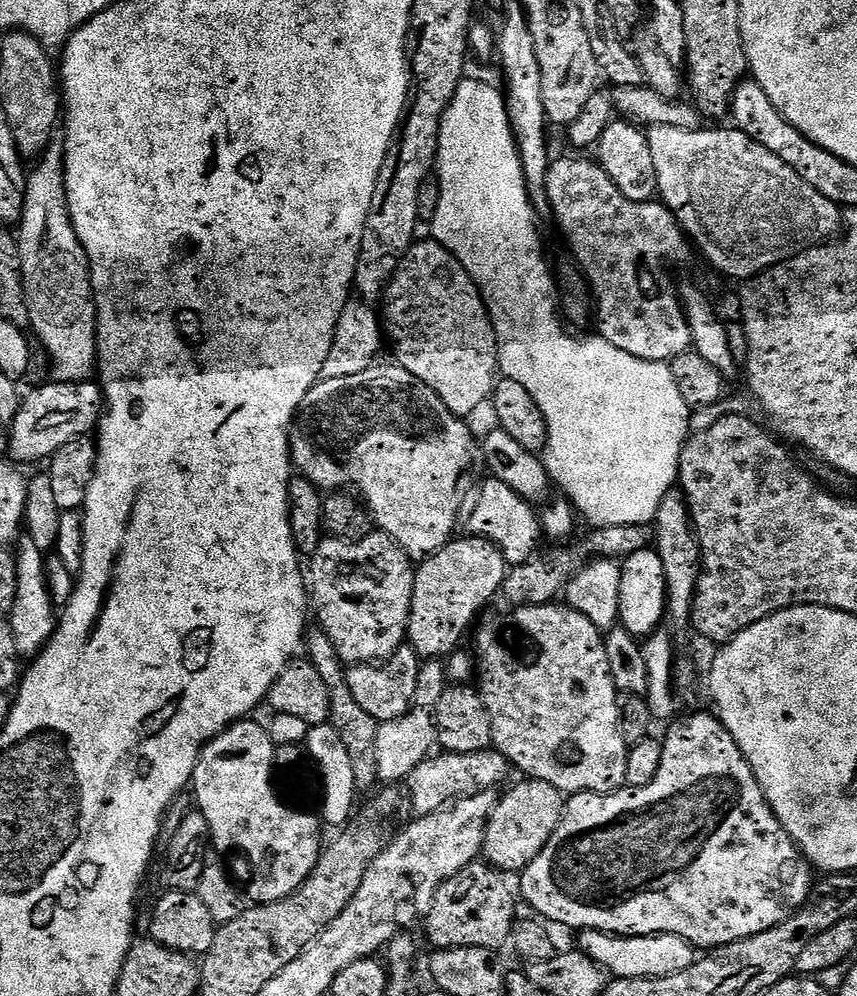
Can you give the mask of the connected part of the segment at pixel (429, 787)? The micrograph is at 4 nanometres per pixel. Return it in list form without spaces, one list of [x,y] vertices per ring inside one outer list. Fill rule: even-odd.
[[[492,748],[474,754],[441,751],[423,760],[408,775],[406,787],[408,787],[408,796],[412,799],[412,808],[416,811],[415,815],[429,816],[437,812],[439,808],[446,808],[449,804],[453,804],[455,800],[499,789],[499,784],[507,785],[508,775],[513,775],[513,772],[512,763],[502,753]]]

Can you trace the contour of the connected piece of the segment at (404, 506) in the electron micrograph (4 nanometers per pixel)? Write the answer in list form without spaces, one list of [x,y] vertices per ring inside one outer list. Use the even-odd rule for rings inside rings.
[[[377,362],[372,367],[362,370],[362,374],[350,374],[346,378],[330,378],[329,380],[321,379],[306,394],[306,398],[302,398],[300,408],[296,411],[296,417],[292,419],[292,426],[288,433],[288,451],[292,455],[292,467],[297,473],[300,472],[305,481],[309,484],[316,485],[317,488],[328,494],[336,494],[341,490],[348,490],[353,484],[357,488],[359,499],[365,508],[368,509],[368,515],[372,517],[373,525],[384,535],[389,536],[395,544],[405,552],[413,561],[423,562],[432,556],[438,550],[442,550],[448,545],[448,541],[457,535],[456,523],[461,523],[462,512],[460,516],[460,487],[471,478],[482,464],[482,444],[474,433],[468,429],[469,421],[467,419],[455,416],[446,406],[446,402],[442,402],[442,398],[438,398],[438,394],[434,394],[434,390],[430,390],[430,386],[426,386],[418,378],[414,378],[414,374],[410,374],[410,370],[406,370],[401,364],[389,362]]]

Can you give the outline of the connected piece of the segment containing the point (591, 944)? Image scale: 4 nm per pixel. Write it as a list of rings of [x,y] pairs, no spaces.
[[[580,932],[579,951],[589,956],[595,964],[599,964],[605,973],[613,977],[625,976],[665,976],[678,974],[686,970],[686,966],[696,963],[697,949],[688,940],[678,938],[674,934],[665,936],[612,936],[609,932]]]

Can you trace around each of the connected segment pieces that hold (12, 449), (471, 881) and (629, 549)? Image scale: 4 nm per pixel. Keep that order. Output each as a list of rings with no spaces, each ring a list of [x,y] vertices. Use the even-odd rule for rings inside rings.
[[[51,383],[34,389],[29,396],[25,395],[21,399],[20,409],[10,421],[9,428],[12,429],[8,432],[6,452],[17,465],[36,464],[39,460],[47,462],[55,452],[62,450],[62,446],[66,446],[66,442],[74,442],[74,438],[97,431],[104,410],[104,393],[99,383]]]
[[[477,862],[466,866],[454,878],[436,891],[434,902],[430,906],[426,919],[423,921],[424,928],[428,931],[428,940],[433,949],[438,948],[490,948],[500,950],[504,943],[511,941],[514,929],[518,923],[516,916],[516,900],[514,888],[507,884],[505,877],[497,869],[484,862]]]
[[[625,524],[612,525],[609,528],[596,528],[578,544],[558,546],[546,559],[542,556],[534,558],[525,564],[515,565],[509,569],[508,576],[501,588],[503,599],[507,599],[511,607],[528,607],[542,605],[555,601],[567,589],[577,573],[594,559],[623,560],[638,550],[649,548],[655,541],[655,529],[651,525]]]

